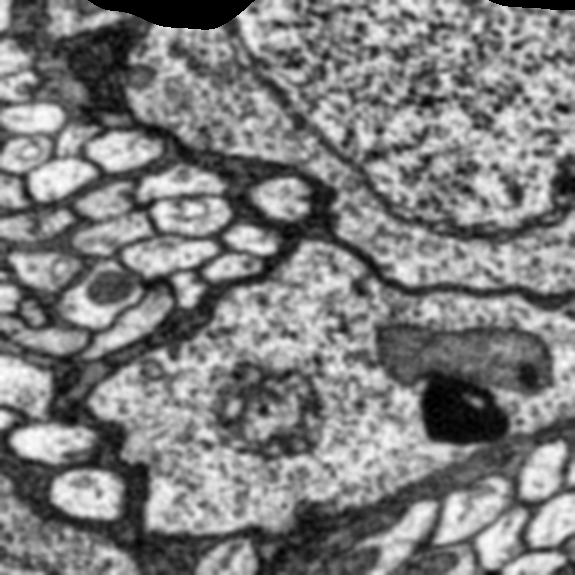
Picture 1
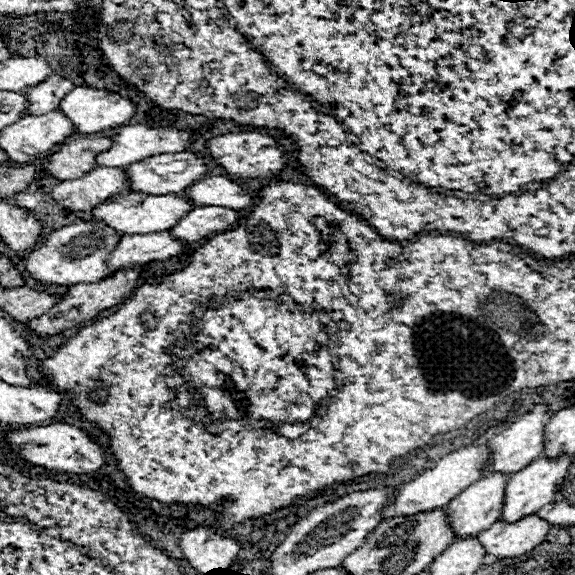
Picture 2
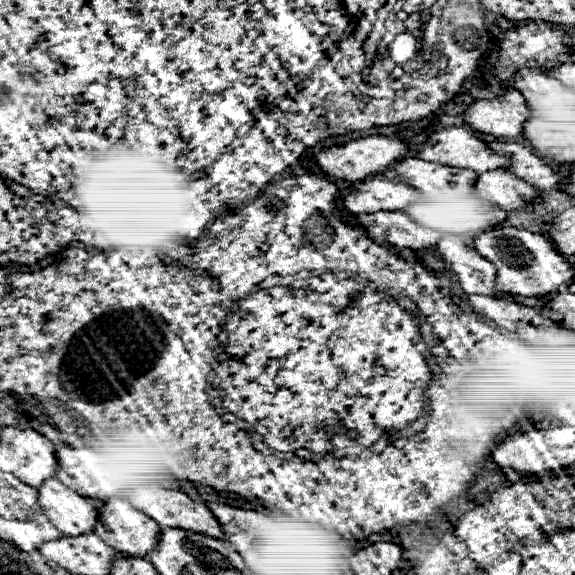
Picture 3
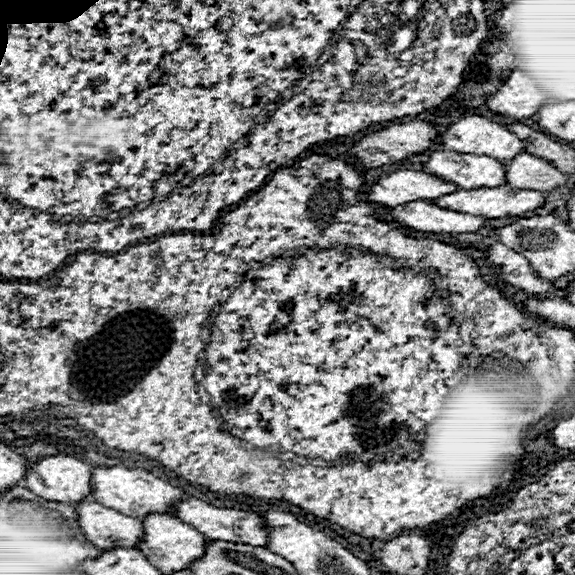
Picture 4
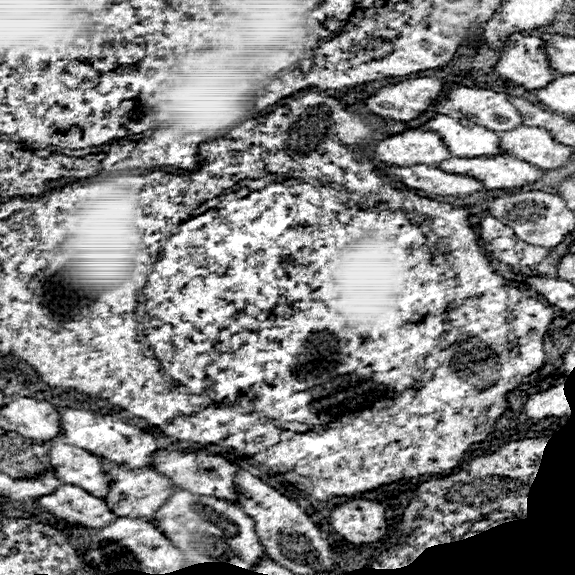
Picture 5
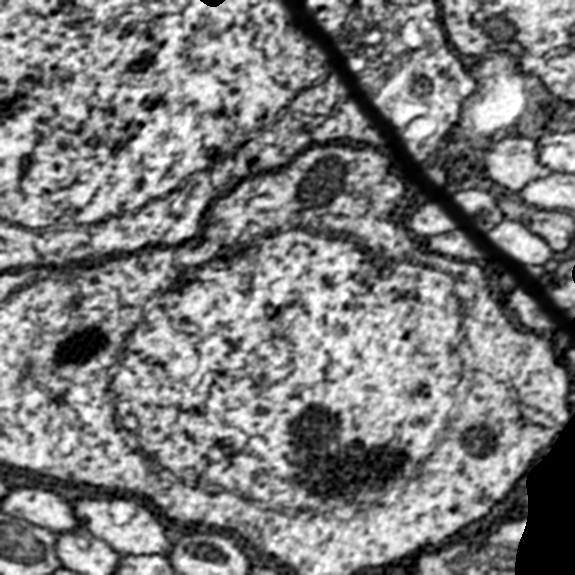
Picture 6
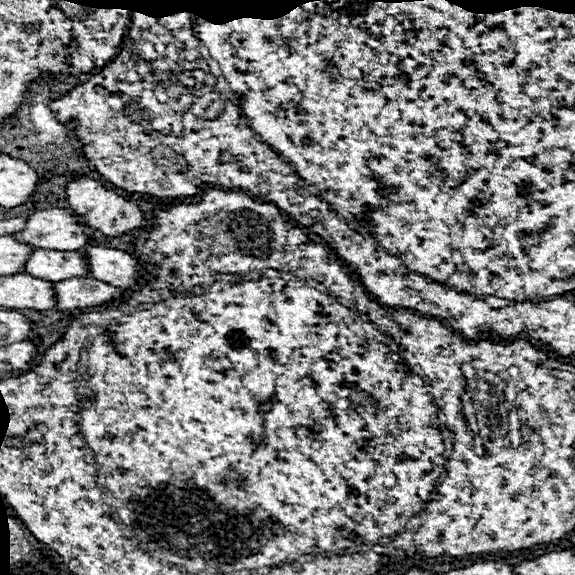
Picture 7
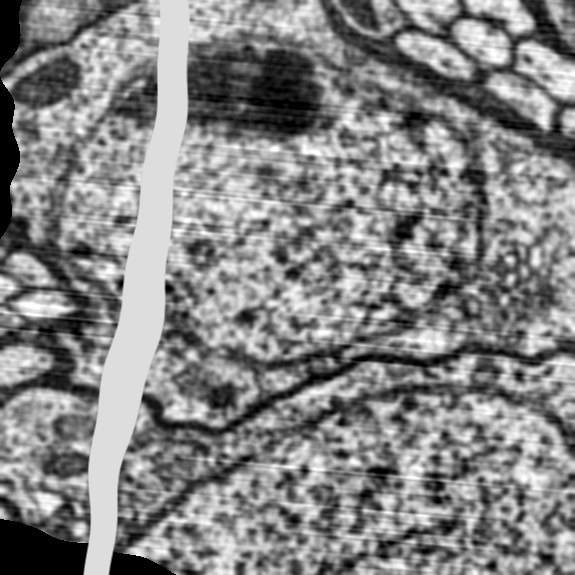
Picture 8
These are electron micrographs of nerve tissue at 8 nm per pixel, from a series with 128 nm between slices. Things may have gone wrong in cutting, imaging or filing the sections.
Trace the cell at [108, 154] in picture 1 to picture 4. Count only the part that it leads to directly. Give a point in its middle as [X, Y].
[521, 97]

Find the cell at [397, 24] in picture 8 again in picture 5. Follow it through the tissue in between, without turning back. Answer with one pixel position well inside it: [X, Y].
[203, 475]

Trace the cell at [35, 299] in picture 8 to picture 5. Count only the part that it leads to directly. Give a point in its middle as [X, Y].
[408, 148]

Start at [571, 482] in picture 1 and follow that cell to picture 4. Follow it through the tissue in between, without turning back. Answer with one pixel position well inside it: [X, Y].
[61, 478]

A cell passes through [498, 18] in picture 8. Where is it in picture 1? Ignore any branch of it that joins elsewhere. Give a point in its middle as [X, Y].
[530, 570]

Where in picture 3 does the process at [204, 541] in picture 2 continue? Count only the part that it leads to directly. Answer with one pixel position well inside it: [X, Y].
[377, 562]

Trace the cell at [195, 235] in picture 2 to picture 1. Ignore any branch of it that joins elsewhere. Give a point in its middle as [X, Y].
[233, 267]

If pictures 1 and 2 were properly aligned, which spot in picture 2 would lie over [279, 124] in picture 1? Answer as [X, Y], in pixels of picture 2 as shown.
[273, 74]

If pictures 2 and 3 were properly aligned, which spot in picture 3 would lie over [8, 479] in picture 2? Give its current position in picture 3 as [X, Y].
[566, 479]

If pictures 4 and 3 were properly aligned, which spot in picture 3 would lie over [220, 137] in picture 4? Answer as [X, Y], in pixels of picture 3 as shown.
[225, 142]

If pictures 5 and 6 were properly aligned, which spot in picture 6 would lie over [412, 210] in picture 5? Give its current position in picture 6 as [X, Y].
[414, 274]

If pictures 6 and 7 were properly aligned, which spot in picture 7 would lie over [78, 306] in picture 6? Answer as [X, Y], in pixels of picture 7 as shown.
[477, 371]

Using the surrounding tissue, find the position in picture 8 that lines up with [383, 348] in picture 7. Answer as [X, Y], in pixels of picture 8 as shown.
[382, 316]

